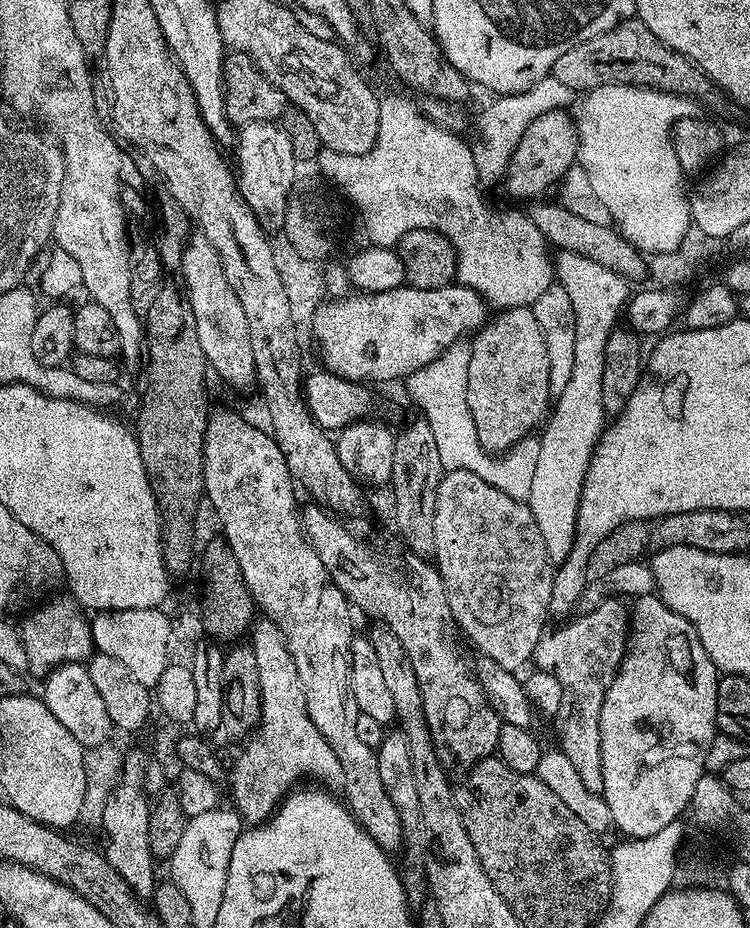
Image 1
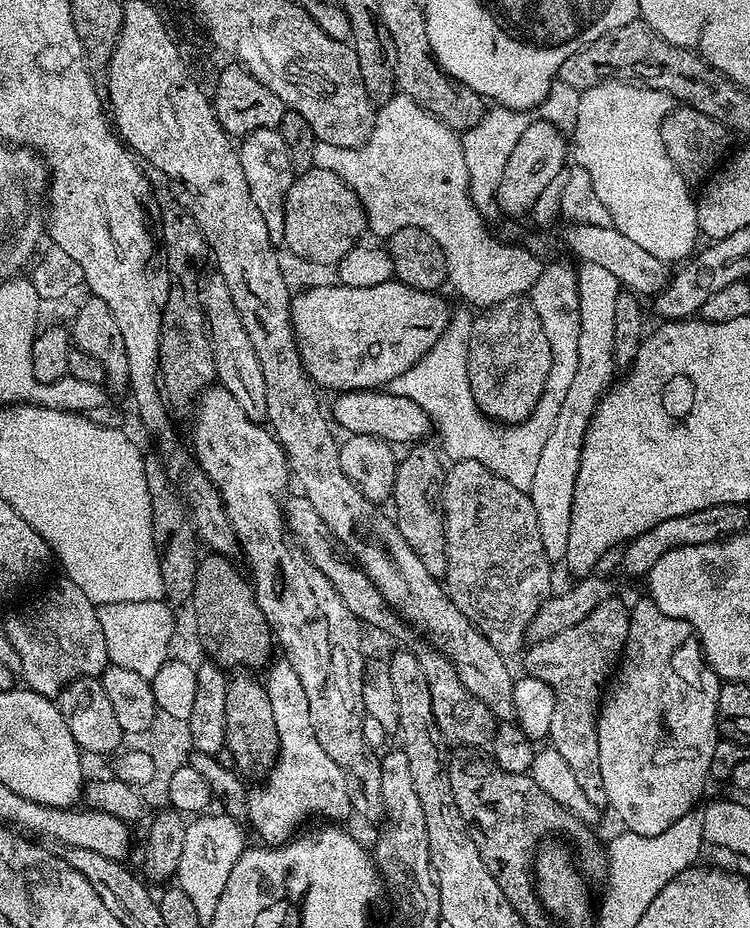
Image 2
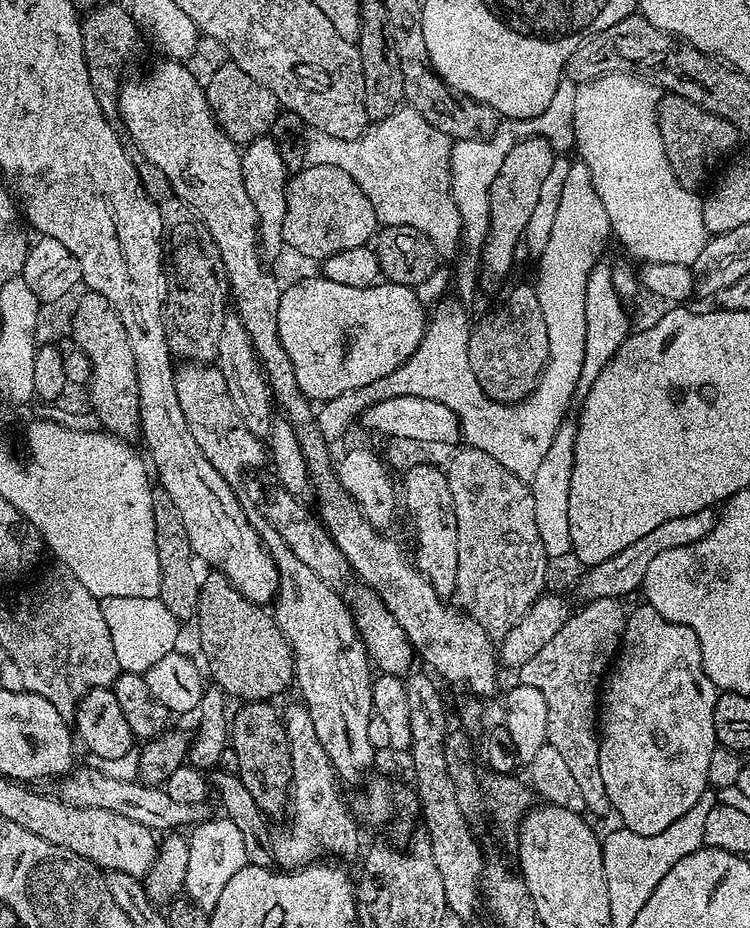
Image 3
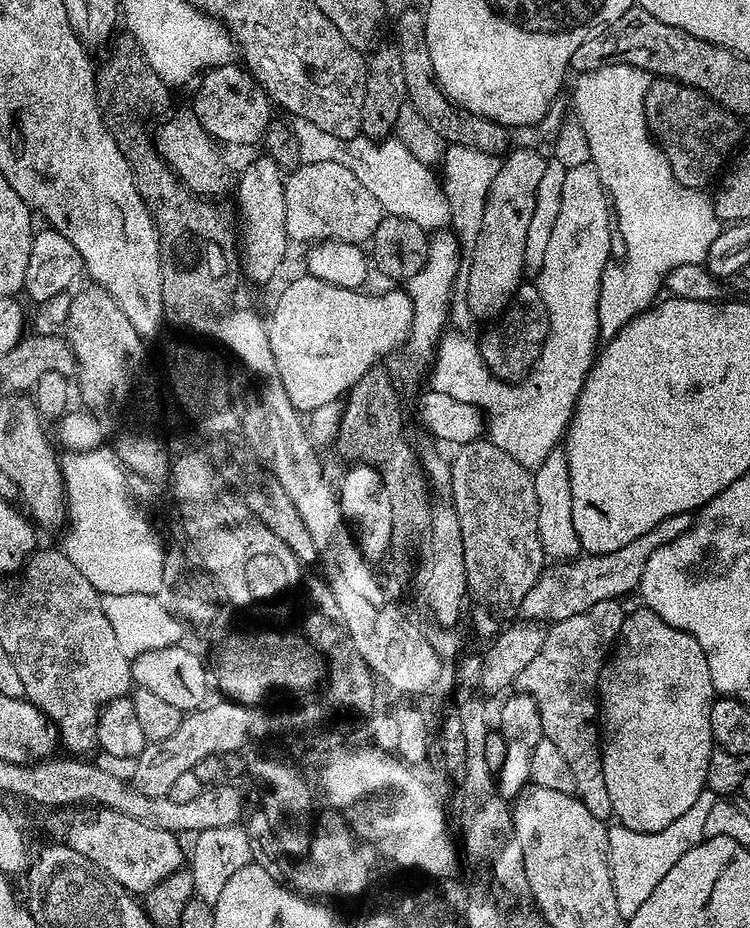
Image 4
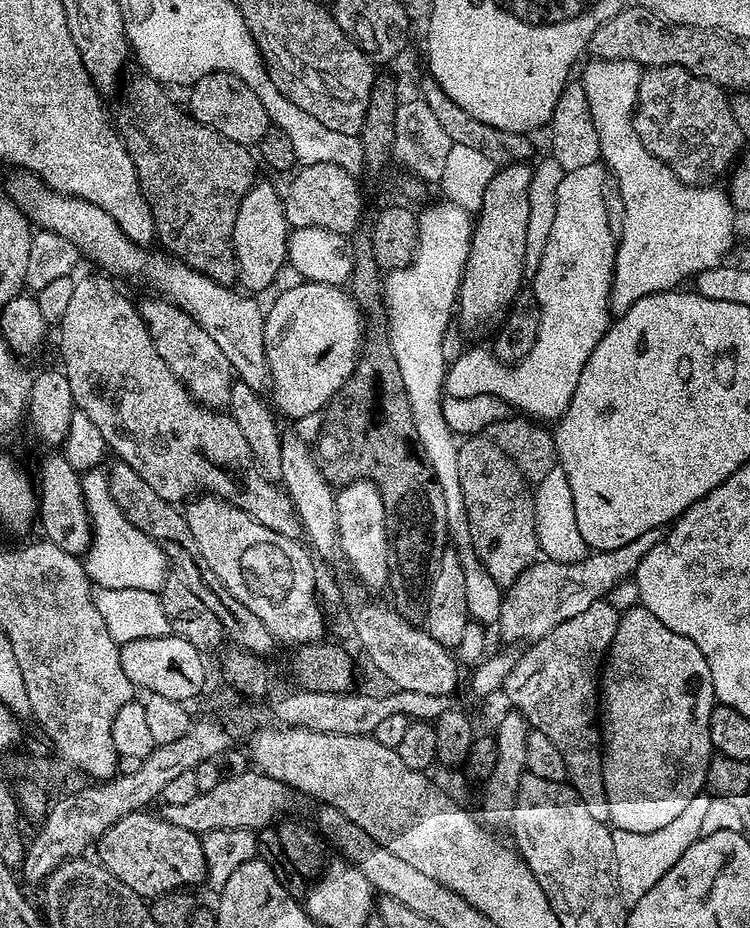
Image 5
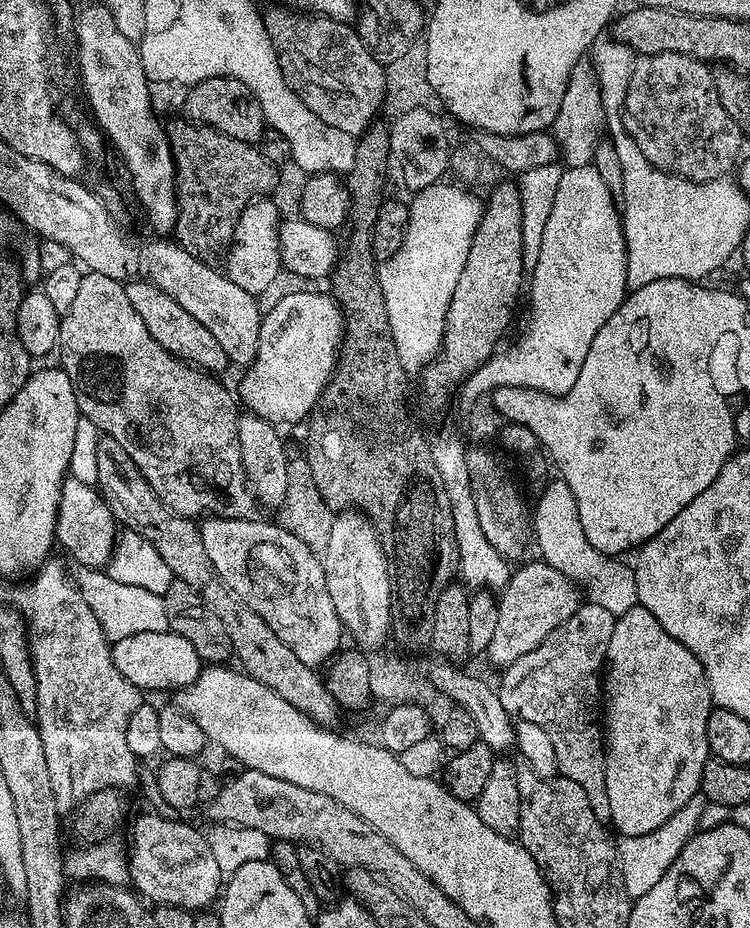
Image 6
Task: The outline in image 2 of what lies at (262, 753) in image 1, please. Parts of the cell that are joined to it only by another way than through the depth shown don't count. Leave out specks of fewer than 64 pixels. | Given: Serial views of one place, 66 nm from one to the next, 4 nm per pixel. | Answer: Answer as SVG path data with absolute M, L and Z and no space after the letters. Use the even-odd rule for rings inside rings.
M277 659L278 662L268 672L266 687L270 706L274 706L274 726L278 730L278 742L280 743L275 764L267 773L268 781L261 788L248 788L248 818L247 823L261 836L263 843L268 846L279 846L288 843L297 835L296 824L308 820L311 816L325 816L328 822L344 822L347 816L353 815L352 803L350 802L350 790L346 790L346 774L322 750L318 743L318 734L314 734L314 726L310 722L310 702L306 702L306 690L302 690L302 682L298 674L294 674L294 666L286 659Z

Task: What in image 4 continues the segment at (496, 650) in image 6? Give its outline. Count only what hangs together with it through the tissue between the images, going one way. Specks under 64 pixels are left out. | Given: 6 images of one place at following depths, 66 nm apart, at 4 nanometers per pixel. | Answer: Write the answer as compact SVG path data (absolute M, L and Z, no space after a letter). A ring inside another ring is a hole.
M689 513L674 514L670 518L662 518L654 530L646 530L646 534L641 534L634 538L627 546L622 546L622 550L610 550L610 554L601 556L581 555L567 562L557 563L555 566L545 567L543 574L530 586L530 594L518 606L518 612L525 621L535 622L555 622L574 618L574 614L582 614L582 610L590 610L597 602L603 600L620 600L639 589L642 582L642 570L646 570L646 562L650 562L650 554L658 550L661 546L666 546L666 542L674 542L686 530L690 530L693 517Z

